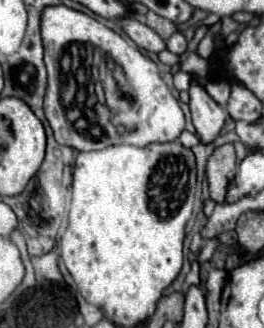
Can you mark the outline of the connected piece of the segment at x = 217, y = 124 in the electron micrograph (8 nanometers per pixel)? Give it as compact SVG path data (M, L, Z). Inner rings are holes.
M192 80L188 92L190 92L190 114L196 126L198 138L200 142L208 144L218 136L226 120L226 110L224 106L212 100L212 96L204 90L204 86L200 86L198 80Z

